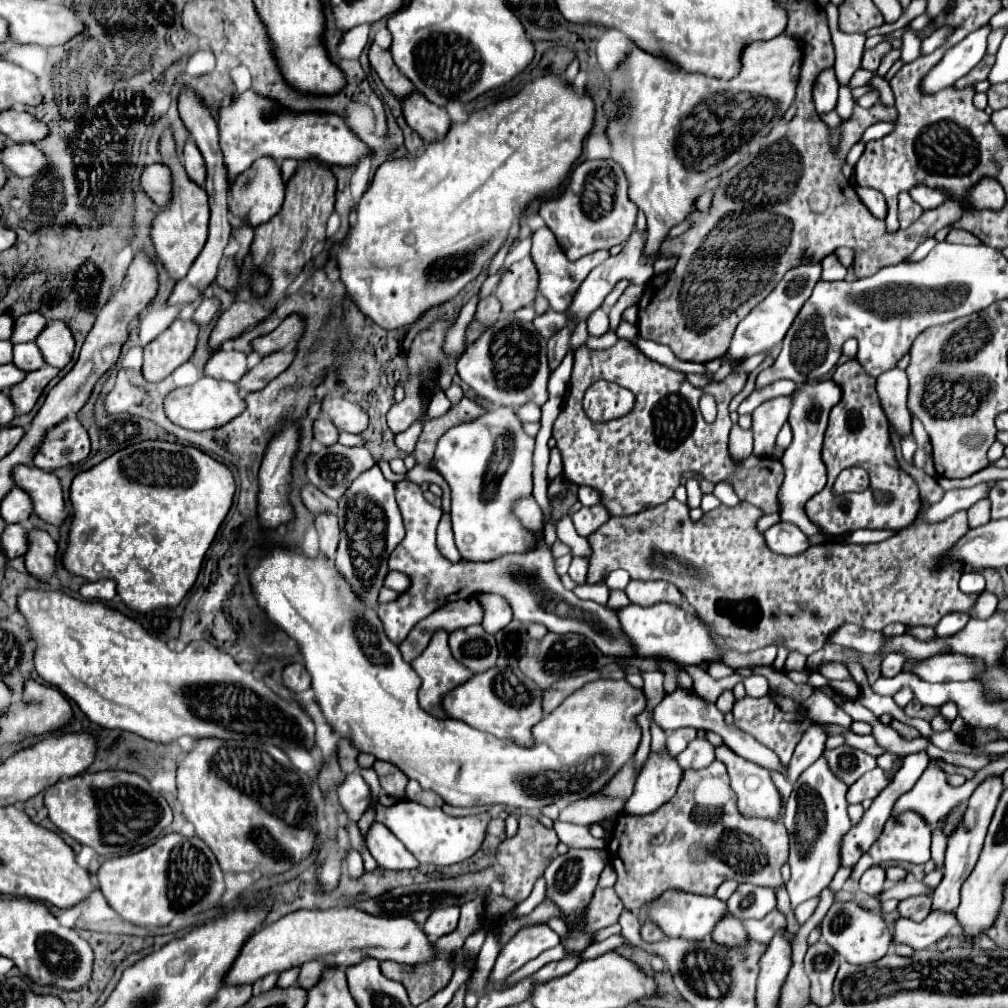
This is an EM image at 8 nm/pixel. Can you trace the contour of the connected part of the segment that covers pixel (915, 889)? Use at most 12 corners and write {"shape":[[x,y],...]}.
{"shape":[[908,877],[904,883],[890,885],[880,899],[902,899],[926,895],[930,889],[922,881]]}

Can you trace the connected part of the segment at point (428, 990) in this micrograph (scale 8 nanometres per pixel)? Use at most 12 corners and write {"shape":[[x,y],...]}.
{"shape":[[446,959],[422,967],[384,961],[380,971],[408,989],[414,1007],[444,989]]}

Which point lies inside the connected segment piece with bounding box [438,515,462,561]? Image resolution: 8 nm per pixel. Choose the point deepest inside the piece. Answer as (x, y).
(445, 540)

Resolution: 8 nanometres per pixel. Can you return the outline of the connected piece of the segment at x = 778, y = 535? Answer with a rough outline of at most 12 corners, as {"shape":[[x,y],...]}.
{"shape":[[784,521],[764,533],[778,555],[800,555],[810,547],[796,525]]}

